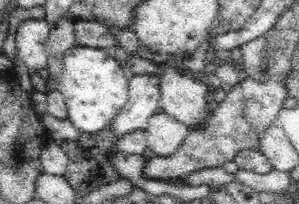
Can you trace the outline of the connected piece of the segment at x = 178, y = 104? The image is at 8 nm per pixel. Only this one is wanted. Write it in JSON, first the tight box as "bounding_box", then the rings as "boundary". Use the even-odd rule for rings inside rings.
{"bounding_box":[129,55,210,132],"boundary":[[[129,55],[129,61],[133,63],[133,75],[146,75],[150,73],[152,76],[160,76],[160,102],[161,109],[175,120],[183,122],[187,126],[188,132],[198,132],[204,121],[210,116],[206,95],[208,93],[207,86],[193,80],[186,72],[182,72],[173,66],[173,71],[167,71],[168,67],[161,67],[161,64],[145,61],[141,57],[133,57]]]}

